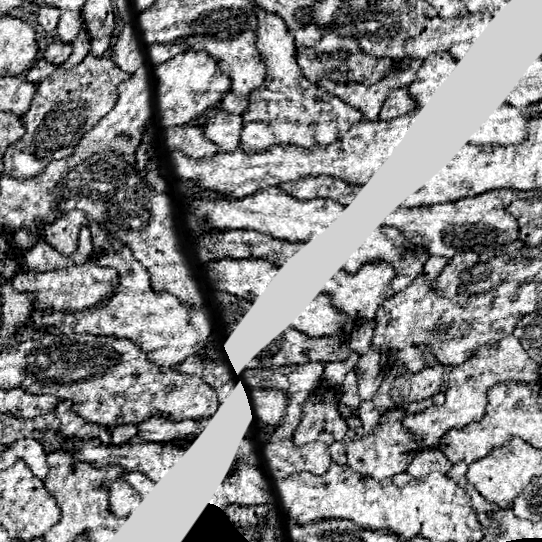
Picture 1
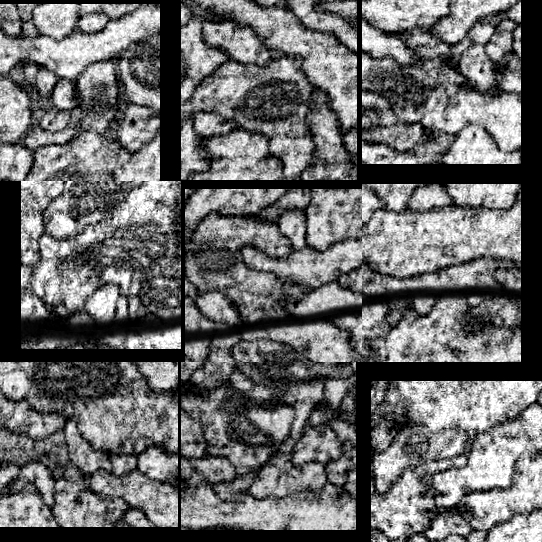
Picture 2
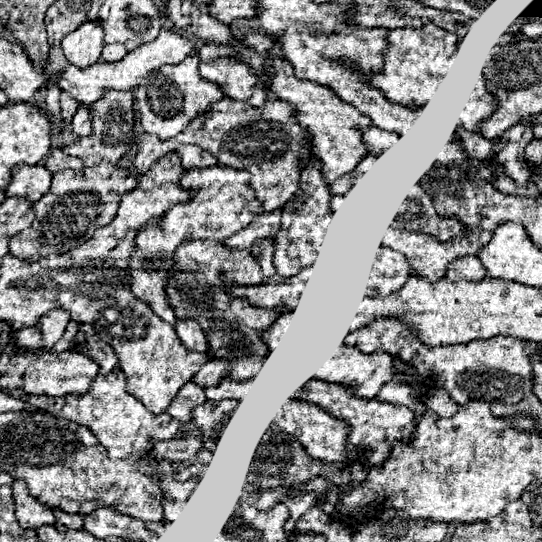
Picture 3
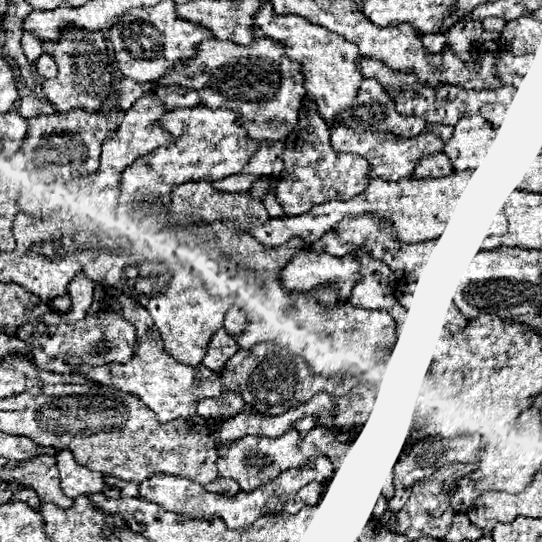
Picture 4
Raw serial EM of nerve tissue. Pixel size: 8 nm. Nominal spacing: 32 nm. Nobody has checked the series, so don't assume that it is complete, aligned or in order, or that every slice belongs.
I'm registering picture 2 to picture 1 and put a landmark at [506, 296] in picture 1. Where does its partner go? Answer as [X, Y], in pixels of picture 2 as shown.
[497, 344]

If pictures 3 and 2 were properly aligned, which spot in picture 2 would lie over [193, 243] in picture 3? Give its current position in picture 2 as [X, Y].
[217, 219]

